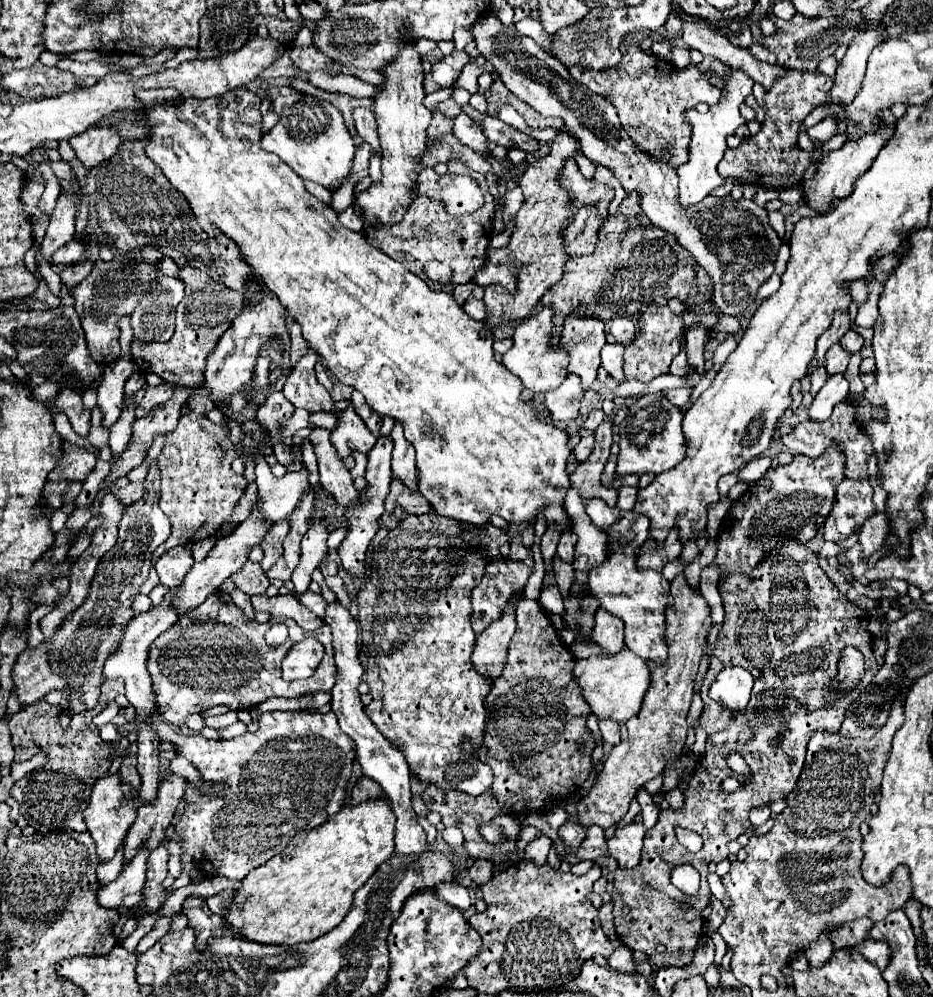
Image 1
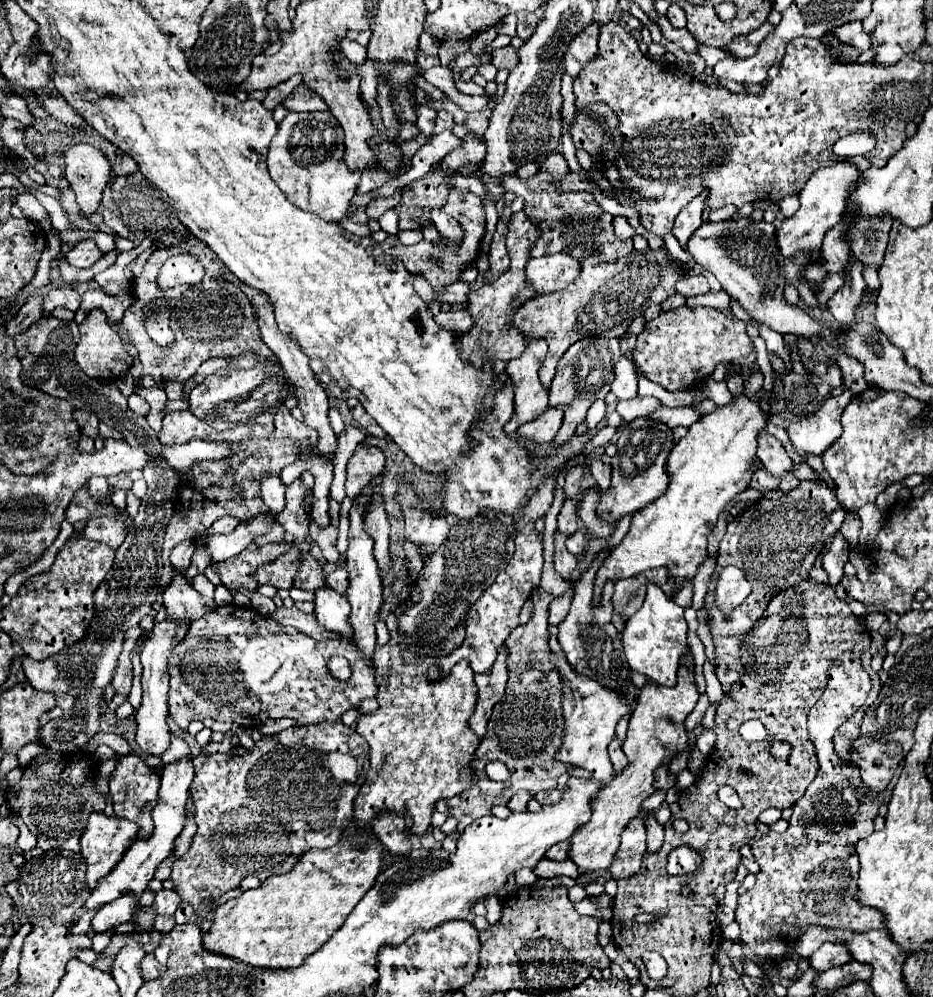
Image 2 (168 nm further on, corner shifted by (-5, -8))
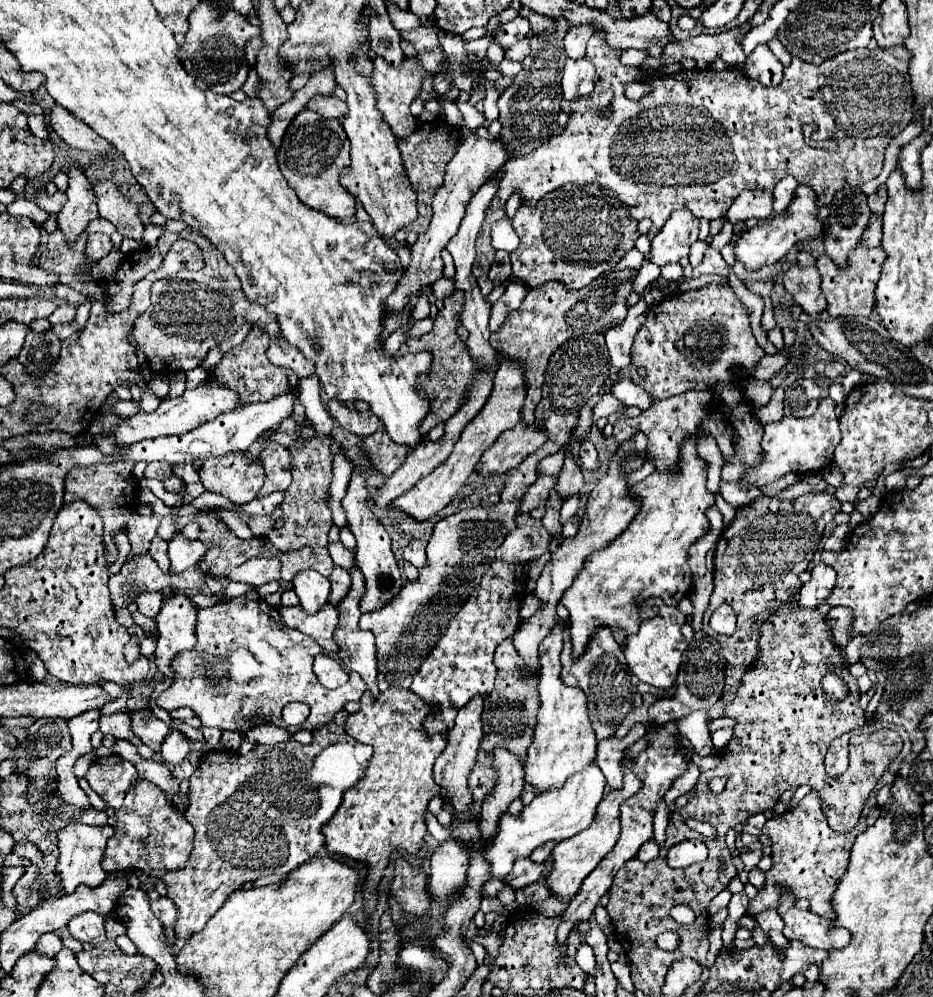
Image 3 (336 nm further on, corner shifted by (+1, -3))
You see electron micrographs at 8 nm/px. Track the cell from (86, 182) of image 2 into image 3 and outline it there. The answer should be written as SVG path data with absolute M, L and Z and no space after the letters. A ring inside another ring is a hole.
M77 164L69 172L67 196L69 196L67 204L57 214L57 226L65 234L65 242L69 246L73 246L77 236L87 230L87 224L91 220L99 218L97 202L95 202L95 194L91 190L91 184Z

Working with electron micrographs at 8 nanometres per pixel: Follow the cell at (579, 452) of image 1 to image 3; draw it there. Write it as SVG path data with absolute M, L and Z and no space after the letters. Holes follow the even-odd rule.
M541 476L533 486L527 488L527 492L521 498L521 508L519 514L529 514L533 508L543 506L547 502L549 490L557 484L557 476Z

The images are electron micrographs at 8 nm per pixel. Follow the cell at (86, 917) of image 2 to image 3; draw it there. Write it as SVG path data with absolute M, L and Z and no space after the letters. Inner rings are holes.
M43 934L37 942L37 946L33 948L33 952L41 952L45 956L55 956L59 950L63 948L61 944L61 938L55 936L55 934Z

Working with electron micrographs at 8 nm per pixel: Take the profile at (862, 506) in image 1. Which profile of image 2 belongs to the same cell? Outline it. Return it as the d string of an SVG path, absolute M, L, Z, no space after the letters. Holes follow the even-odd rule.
M841 531L833 535L831 547L823 555L823 569L829 573L829 585L837 585L843 577L843 565L849 561L849 543Z

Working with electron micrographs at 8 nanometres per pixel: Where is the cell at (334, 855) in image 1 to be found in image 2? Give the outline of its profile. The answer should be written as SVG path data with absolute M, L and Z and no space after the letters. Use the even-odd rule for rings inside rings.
M363 831L357 837L343 837L337 845L329 849L307 851L299 857L299 861L289 873L271 875L257 889L245 891L239 897L221 903L213 913L209 931L203 933L203 945L209 951L235 957L255 967L273 967L273 969L299 967L305 957L309 957L323 943L327 943L331 935L345 923L347 915L353 911L359 899L373 887L377 875L381 873L381 867L383 867L383 845L379 843L379 837L369 831Z

